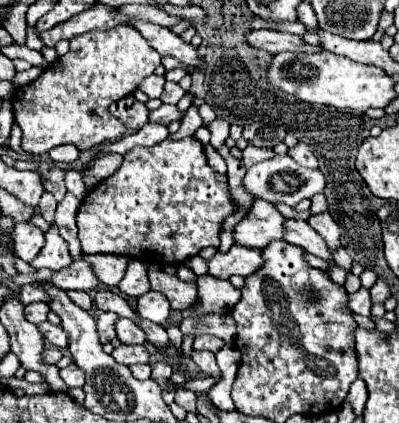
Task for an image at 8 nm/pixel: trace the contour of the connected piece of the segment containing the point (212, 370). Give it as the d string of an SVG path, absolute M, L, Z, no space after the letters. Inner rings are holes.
M193 350L191 358L193 358L193 362L199 366L199 370L201 370L203 374L215 378L217 382L221 380L221 370L219 370L219 366L217 366L217 362L215 362L215 354L213 354L213 352L195 352L195 350Z

